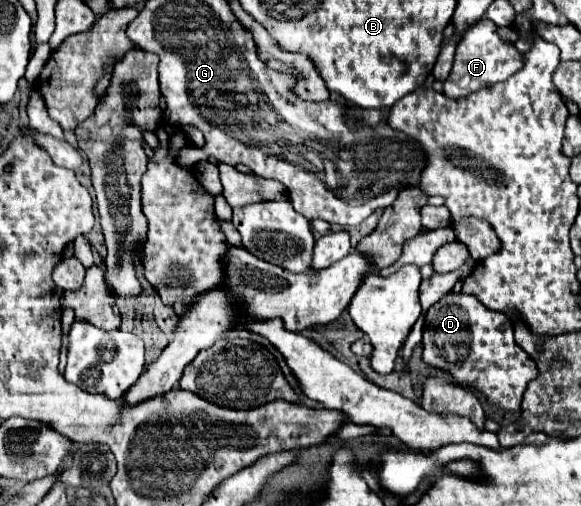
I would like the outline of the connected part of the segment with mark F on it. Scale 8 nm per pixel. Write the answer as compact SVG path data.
M482 18L466 30L462 42L458 44L452 72L444 82L444 94L446 98L466 98L478 88L490 88L490 84L506 80L510 74L518 72L518 68L522 68L522 52L498 36L498 26L492 20Z

